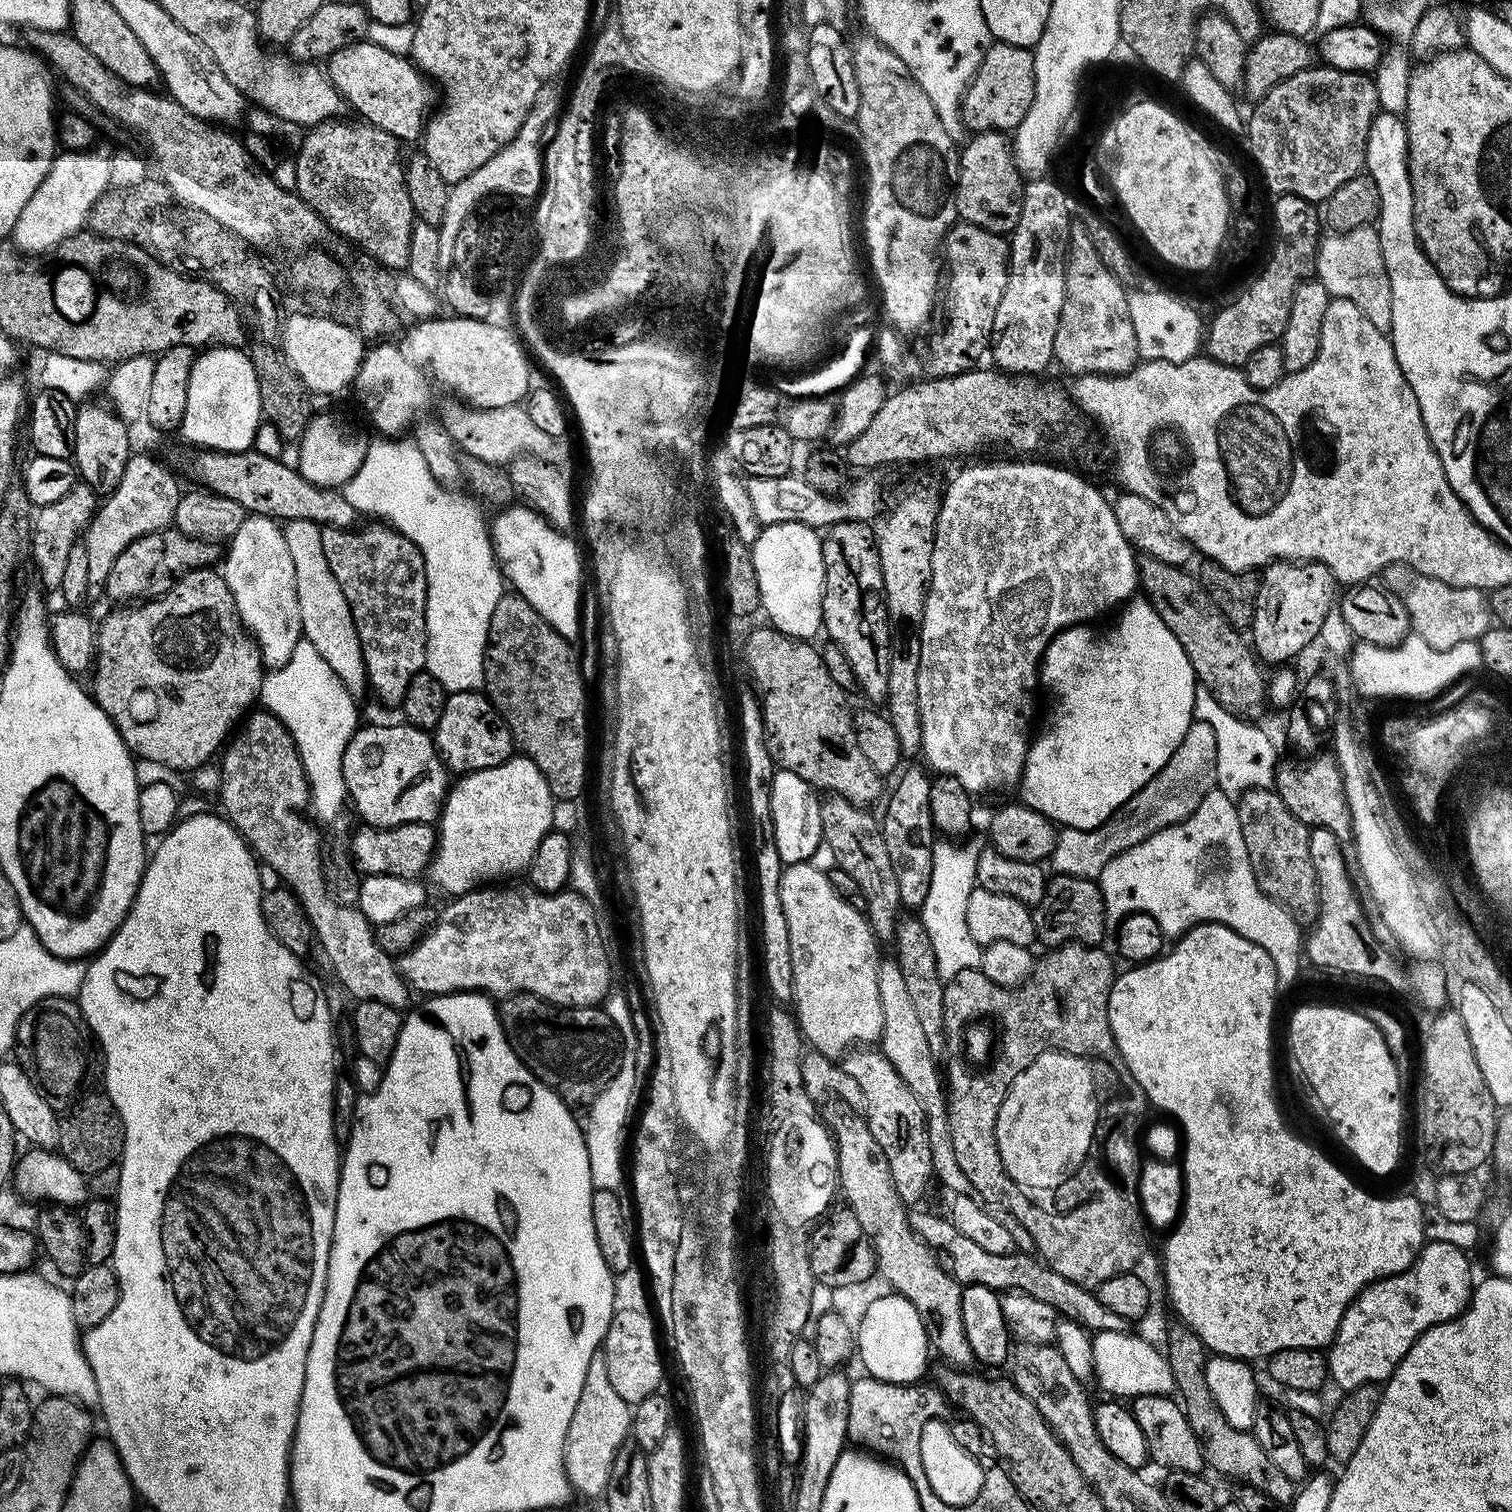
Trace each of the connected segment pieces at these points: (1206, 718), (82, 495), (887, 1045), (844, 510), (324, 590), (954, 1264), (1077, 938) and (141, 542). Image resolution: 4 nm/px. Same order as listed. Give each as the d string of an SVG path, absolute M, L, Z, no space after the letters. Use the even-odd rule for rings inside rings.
M1202 686L1196 689L1194 716L1195 719L1202 722L1210 722L1210 730L1214 730L1216 753L1218 754L1218 762L1216 763L1216 788L1219 792L1226 794L1235 802L1240 799L1242 794L1246 794L1250 790L1254 790L1255 788L1272 788L1275 785L1276 769L1278 767L1276 748L1272 745L1271 738L1262 729L1255 728L1255 723L1233 716L1230 710L1223 708Z
M77 482L68 493L62 495L56 502L41 507L35 513L30 533L30 556L36 559L40 572L44 575L44 584L52 590L59 589L62 573L69 559L70 548L81 539L88 523L96 513L98 493L89 484Z
M881 959L878 970L878 998L882 998L882 1034L878 1041L879 1051L884 1053L884 1057L898 1070L902 1082L914 1090L914 1098L920 1100L920 1105L926 1118L926 1134L930 1134L930 1162L932 1163L932 1174L937 1181L941 1180L950 1193L957 1196L976 1196L974 1186L970 1186L970 1178L962 1174L962 1166L958 1166L958 1158L954 1158L954 1146L950 1142L950 1126L948 1125L948 1101L946 1099L946 1084L942 1079L942 1072L936 1069L937 1055L932 1053L930 1045L926 1042L926 1034L922 1030L922 1021L918 1019L910 994L906 991L906 982L902 978L902 970L896 965L895 959Z
M789 474L782 478L753 476L747 481L746 491L756 520L762 526L798 522L817 530L827 530L833 524L843 520L872 522L877 519L878 513L881 511L880 484L872 477L875 475L868 474L865 476L868 476L865 480L853 479L847 485L846 491L837 497L827 496L818 490L814 490L814 486L810 486L796 474Z
M290 520L283 525L286 547L290 549L290 558L294 561L300 631L303 639L310 641L314 650L318 650L318 654L322 654L322 658L330 662L330 670L338 674L350 695L360 698L364 688L366 692L369 687L368 671L364 665L362 646L358 642L358 630L354 626L346 594L342 594L338 578L334 578L330 562L326 562L326 550L322 550L320 529L321 525L309 520Z
M913 1211L908 1221L912 1229L920 1235L920 1240L938 1254L942 1270L946 1270L946 1274L950 1274L950 1278L957 1280L961 1286L981 1284L995 1288L1001 1294L1024 1292L1030 1298L1050 1306L1053 1313L1075 1320L1093 1333L1129 1331L1130 1321L1114 1314L1114 1310L1106 1310L1106 1306L1098 1302L1093 1289L1078 1286L1078 1282L1070 1282L1070 1278L1062 1278L1058 1270L1054 1270L1035 1255L1016 1250L991 1252L983 1243L966 1238L944 1214L935 1216L932 1212Z
M1053 875L1044 885L1042 902L1035 905L1032 920L1036 923L1036 939L1045 949L1060 948L1064 944L1087 944L1096 946L1101 943L1104 928L1109 927L1104 909L1104 895L1096 880L1074 878L1073 876Z
M169 526L159 532L151 532L126 546L122 554L118 554L118 562L110 570L110 578L106 585L106 593L112 602L143 602L162 595L176 585L187 572L194 568L206 568L217 563L215 543L207 540L196 540L192 536L182 534Z

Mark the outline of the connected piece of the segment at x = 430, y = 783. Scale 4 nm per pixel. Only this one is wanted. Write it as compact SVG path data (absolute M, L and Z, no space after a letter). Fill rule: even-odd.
M399 722L400 724L372 724L369 728L364 726L357 727L354 735L344 751L342 758L342 774L344 775L344 787L346 789L347 799L356 807L356 812L361 816L365 825L373 828L393 828L399 824L409 824L410 822L422 822L423 824L432 824L439 821L440 814L443 810L444 800L448 796L450 789L450 773L440 760L440 754L436 750L436 741L425 729L415 728L413 724Z

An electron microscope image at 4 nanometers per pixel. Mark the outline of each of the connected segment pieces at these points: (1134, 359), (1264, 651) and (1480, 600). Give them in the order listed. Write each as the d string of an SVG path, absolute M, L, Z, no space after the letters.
M1073 227L1066 262L1066 298L1062 302L1062 314L1054 334L1055 363L1060 363L1069 372L1069 377L1120 376L1136 367L1141 359L1138 338L1134 338L1134 322L1130 322L1129 289L1124 287L1121 280L1108 269L1106 262L1102 262L1087 227Z
M1294 560L1267 565L1260 576L1256 613L1250 629L1250 644L1257 657L1265 665L1284 666L1289 663L1287 660L1302 655L1319 641L1322 621L1334 611L1337 600L1338 585L1326 565Z
M1405 564L1386 566L1382 584L1398 598L1398 602L1402 602L1402 606L1406 606L1411 631L1434 650L1450 650L1450 646L1458 646L1458 642L1479 641L1493 627L1490 600L1481 589L1450 586Z

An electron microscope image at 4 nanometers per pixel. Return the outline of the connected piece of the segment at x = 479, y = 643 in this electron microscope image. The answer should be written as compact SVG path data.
M376 438L365 450L365 458L358 471L342 487L346 502L354 506L357 513L373 512L373 517L387 522L410 542L420 547L424 559L424 573L434 585L434 595L426 598L426 671L438 682L442 682L444 691L474 692L484 687L484 651L488 645L490 614L498 606L498 598L505 591L502 569L492 550L492 538L486 531L486 516L480 513L481 505L471 495L459 496L459 491L445 488L430 474L422 450L408 438Z

